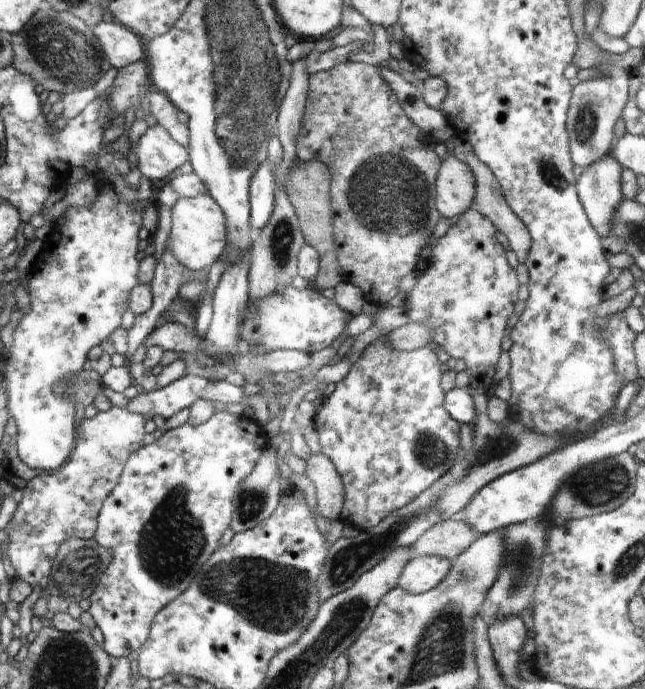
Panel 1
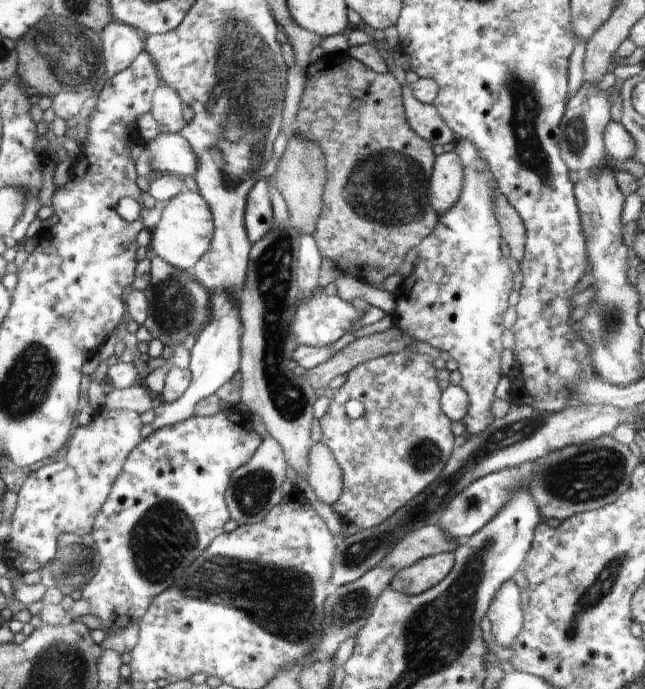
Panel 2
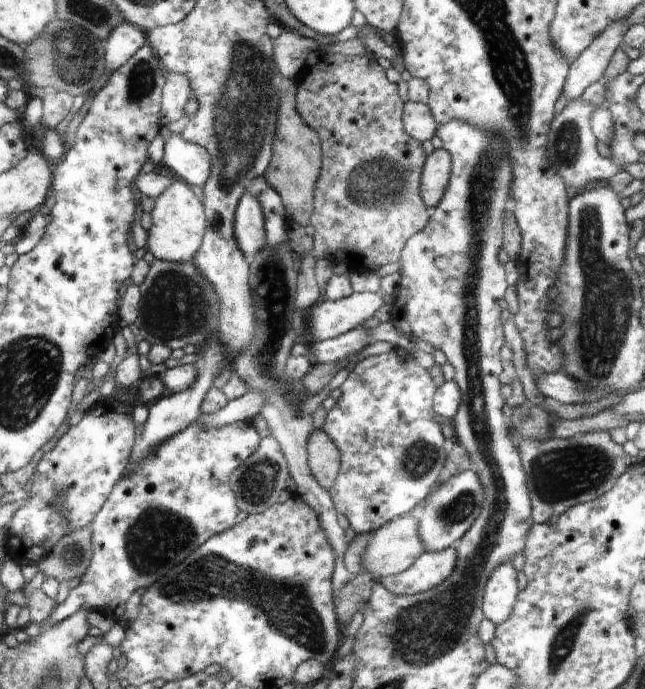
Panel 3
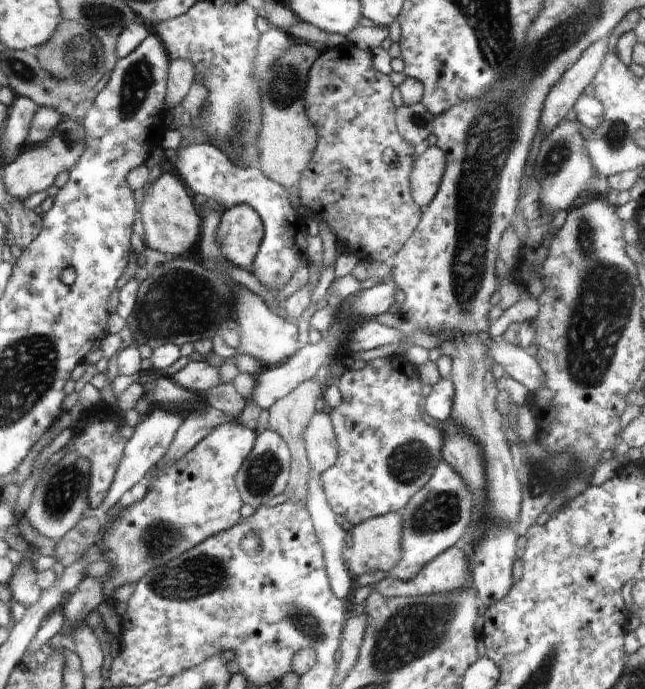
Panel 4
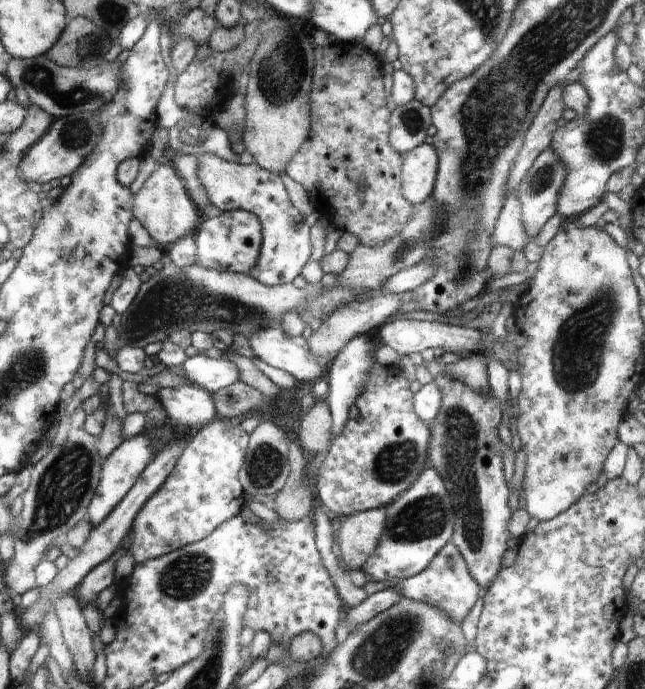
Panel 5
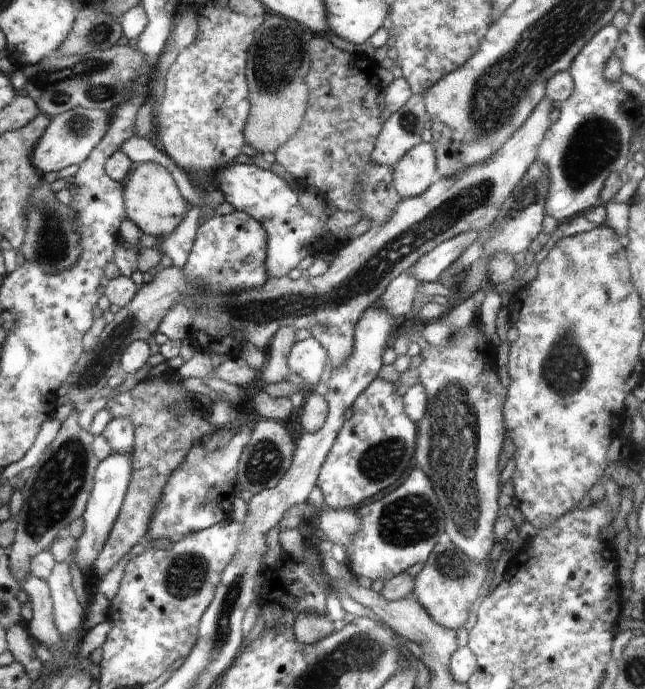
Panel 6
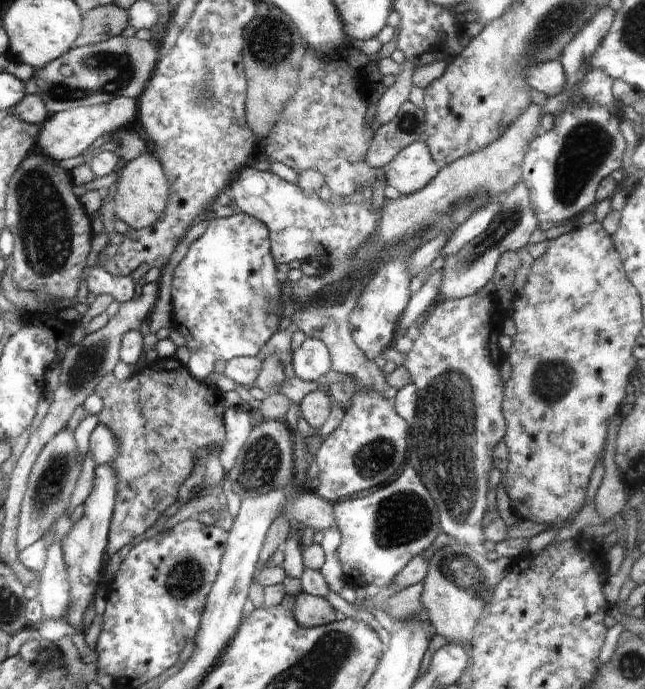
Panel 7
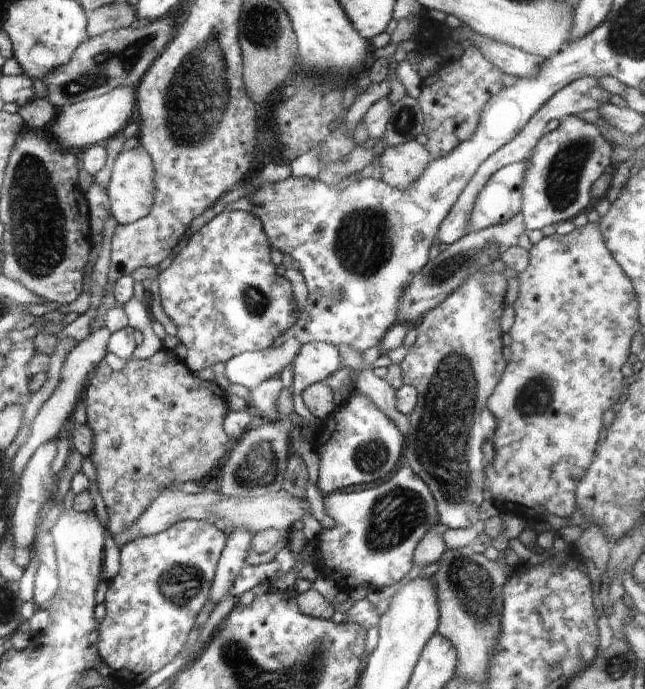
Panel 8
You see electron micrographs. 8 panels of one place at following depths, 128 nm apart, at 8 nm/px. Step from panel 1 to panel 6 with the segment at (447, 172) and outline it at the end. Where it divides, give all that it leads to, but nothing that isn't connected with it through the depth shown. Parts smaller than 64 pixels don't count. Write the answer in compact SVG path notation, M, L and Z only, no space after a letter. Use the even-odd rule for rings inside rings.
M430 143L414 146L392 167L393 186L402 197L423 194L437 180L435 153Z

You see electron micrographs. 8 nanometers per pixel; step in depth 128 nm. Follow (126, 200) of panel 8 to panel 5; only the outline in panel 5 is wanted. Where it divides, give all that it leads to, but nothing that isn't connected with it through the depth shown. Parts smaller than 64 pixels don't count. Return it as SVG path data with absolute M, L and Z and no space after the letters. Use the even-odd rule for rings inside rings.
M158 164L144 185L133 197L133 210L140 224L159 244L160 248L179 240L185 233L196 232L202 214L186 188L185 180L174 167Z

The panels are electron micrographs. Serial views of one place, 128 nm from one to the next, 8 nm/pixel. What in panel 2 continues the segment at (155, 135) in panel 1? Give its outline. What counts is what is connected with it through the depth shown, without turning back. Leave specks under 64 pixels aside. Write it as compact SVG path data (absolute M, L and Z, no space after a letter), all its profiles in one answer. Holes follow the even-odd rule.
M162 133L155 140L146 142L152 156L152 170L170 172L170 175L178 177L193 176L198 168L198 158L195 156L192 146L178 133Z

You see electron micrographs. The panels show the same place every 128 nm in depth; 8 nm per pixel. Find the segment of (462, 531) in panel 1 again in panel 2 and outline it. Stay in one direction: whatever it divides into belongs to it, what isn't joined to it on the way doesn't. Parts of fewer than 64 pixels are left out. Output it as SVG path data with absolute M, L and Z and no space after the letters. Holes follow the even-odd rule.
M439 524L423 526L412 530L399 540L390 554L381 560L381 564L394 572L399 571L427 556L454 552L463 542L466 542L466 539L456 540Z

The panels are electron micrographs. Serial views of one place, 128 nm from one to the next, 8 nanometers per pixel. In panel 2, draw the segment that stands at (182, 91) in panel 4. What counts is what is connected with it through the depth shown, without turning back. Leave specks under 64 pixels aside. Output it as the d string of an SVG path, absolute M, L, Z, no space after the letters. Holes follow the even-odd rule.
M164 82L154 92L152 116L161 127L165 127L170 133L178 133L188 124L182 113L185 105L176 92Z

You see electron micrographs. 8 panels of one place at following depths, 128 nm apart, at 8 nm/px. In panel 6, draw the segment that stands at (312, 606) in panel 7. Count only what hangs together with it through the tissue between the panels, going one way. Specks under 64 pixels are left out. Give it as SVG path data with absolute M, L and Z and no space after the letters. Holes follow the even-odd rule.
M303 613L296 617L292 628L297 642L312 645L331 634L337 626L327 618L326 614Z

